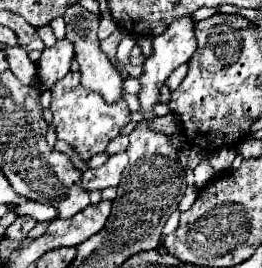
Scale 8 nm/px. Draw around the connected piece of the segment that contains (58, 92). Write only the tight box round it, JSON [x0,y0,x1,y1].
[50,72,130,160]

